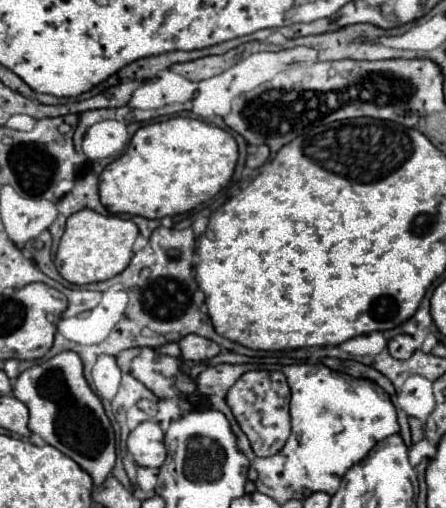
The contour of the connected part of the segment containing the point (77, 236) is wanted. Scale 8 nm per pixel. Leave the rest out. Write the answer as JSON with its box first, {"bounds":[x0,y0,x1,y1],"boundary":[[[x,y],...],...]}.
{"bounds":[55,209,139,285],"boundary":[[[91,209],[77,211],[75,215],[71,215],[71,219],[67,219],[65,233],[55,253],[55,267],[65,281],[75,285],[107,281],[119,275],[129,265],[137,235],[139,229],[131,219],[123,219],[115,215],[99,215]]]}

